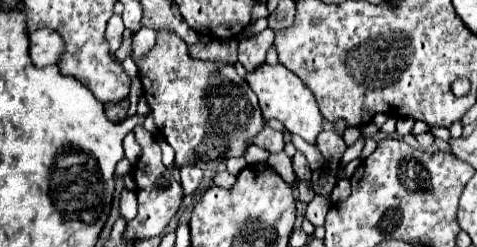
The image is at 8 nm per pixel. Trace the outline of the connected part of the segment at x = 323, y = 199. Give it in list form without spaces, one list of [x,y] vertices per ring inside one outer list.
[[[316,194],[316,196],[308,202],[306,216],[315,228],[324,226],[330,206],[332,206],[332,200],[330,200],[328,194]]]

